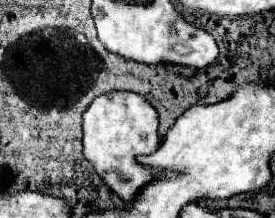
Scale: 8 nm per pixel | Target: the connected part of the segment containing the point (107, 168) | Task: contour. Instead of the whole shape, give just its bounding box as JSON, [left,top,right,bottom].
[82,90,160,202]

